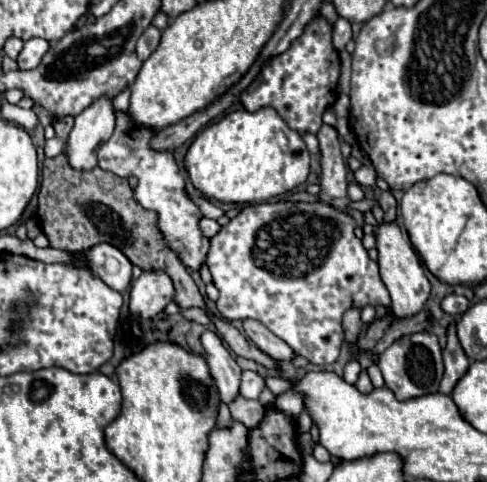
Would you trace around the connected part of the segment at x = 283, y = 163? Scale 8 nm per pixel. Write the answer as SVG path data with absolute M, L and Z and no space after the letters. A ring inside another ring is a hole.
M263 107L255 113L233 111L221 121L211 123L201 129L185 155L185 167L189 171L191 183L207 197L221 203L259 203L271 197L281 197L297 185L301 185L309 175L309 151L303 137L291 129L273 107Z

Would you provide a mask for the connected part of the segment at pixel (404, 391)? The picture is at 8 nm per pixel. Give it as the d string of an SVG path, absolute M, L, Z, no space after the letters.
M413 333L393 341L381 355L379 355L379 369L385 379L385 387L389 387L397 399L413 399L429 393L439 391L439 383L443 377L443 357L439 341L433 333Z

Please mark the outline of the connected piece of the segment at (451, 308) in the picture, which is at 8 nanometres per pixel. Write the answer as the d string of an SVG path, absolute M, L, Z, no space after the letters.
M455 293L447 295L447 297L441 301L441 309L443 309L445 313L449 313L449 315L455 315L455 317L461 315L461 313L465 313L467 307L469 307L469 299L463 297L463 295L455 295Z

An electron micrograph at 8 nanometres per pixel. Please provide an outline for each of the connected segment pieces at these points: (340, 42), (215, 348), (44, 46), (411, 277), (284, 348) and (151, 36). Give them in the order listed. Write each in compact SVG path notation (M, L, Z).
M337 19L337 23L333 25L333 47L337 51L343 51L347 41L351 39L351 25L347 19Z
M205 331L201 335L201 343L207 351L207 363L211 369L211 375L217 383L221 401L225 405L233 403L241 393L239 393L239 385L241 385L241 369L235 363L235 359L229 355L229 351L223 347L221 339L217 337L217 333L213 331Z
M29 39L23 47L23 51L17 57L19 69L27 71L27 69L37 69L41 65L41 59L45 57L45 53L49 51L49 43L45 39Z
M395 223L391 225L381 225L377 229L377 249L379 249L379 269L381 269L381 279L391 295L391 311L397 319L407 319L417 315L427 299L429 299L429 291L431 285L423 273L421 261L413 249L413 245L409 241L403 239L399 227Z
M247 319L247 321L243 321L243 327L245 327L245 335L263 353L267 353L269 357L273 357L275 361L293 361L295 351L283 339L277 339L277 335L273 335L265 325Z
M151 25L151 27L139 37L139 41L137 41L137 57L139 57L141 61L145 61L145 59L155 51L159 39L161 39L161 31Z

